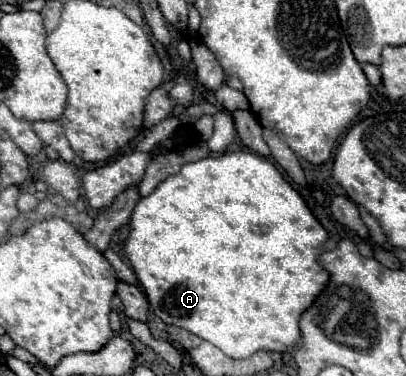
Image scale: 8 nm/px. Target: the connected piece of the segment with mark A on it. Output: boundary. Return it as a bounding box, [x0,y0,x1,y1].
[124,152,328,358]

